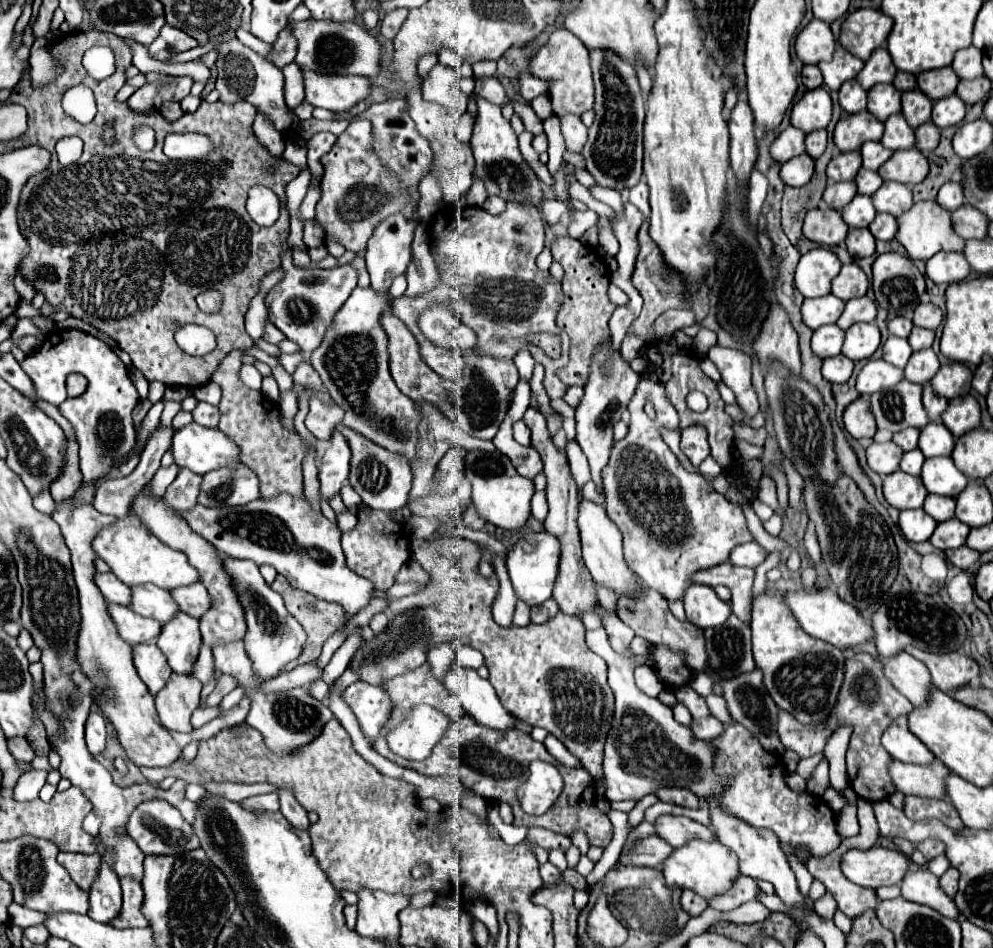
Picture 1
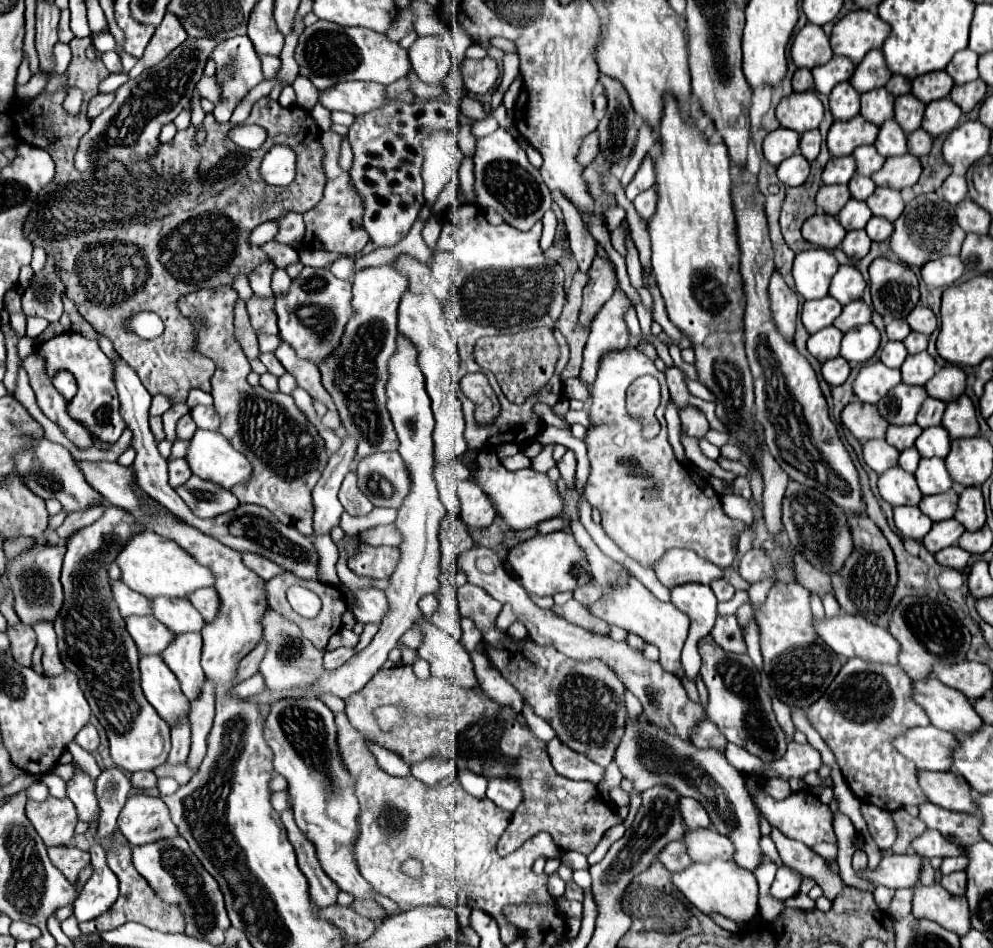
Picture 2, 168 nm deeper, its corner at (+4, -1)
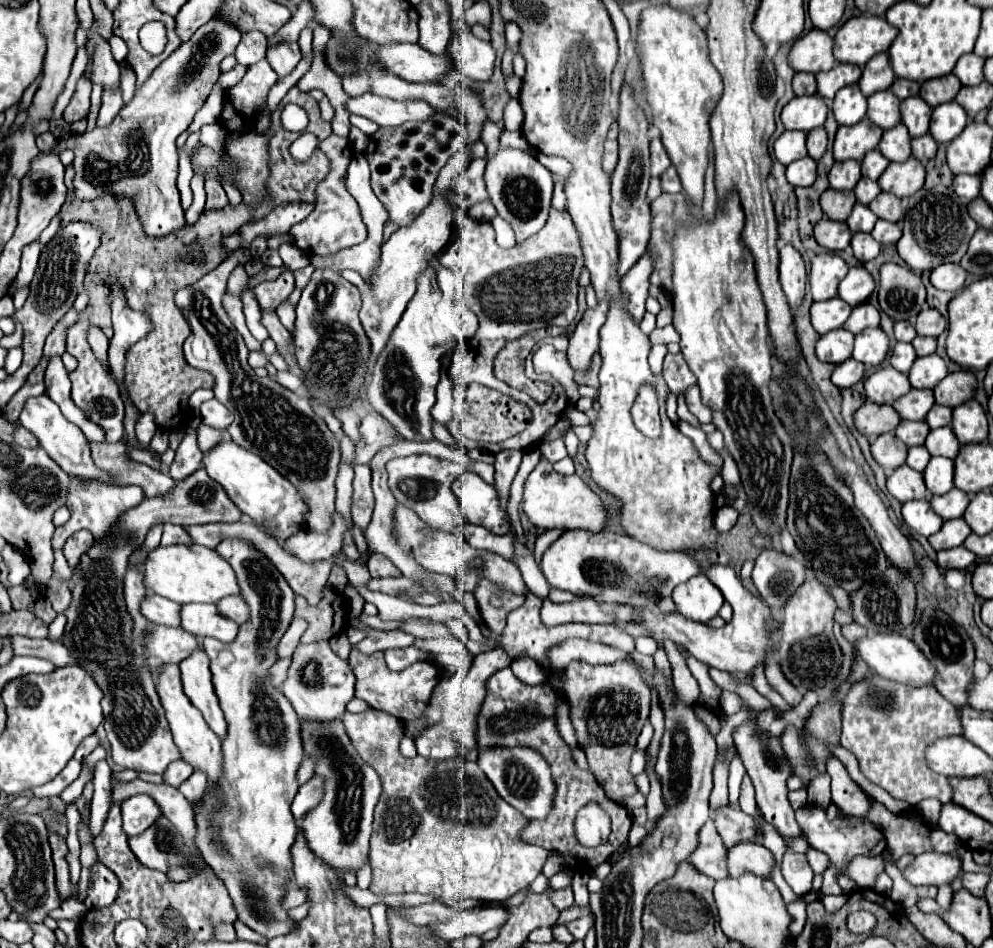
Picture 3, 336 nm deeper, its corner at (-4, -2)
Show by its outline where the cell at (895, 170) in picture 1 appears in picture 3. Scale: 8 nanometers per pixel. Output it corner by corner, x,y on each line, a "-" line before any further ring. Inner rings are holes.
911,156
905,162
891,162
877,182
883,192
893,192
897,198
909,198
923,188
925,168

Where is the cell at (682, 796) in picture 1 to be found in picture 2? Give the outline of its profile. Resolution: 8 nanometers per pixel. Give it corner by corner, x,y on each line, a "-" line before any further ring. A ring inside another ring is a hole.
679,797
679,813
685,821
687,827
697,829
697,827
709,827
709,815
707,811
701,807
701,803
693,797

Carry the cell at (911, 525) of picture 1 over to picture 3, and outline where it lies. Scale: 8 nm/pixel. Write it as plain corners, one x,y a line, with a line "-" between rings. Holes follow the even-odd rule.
927,498
905,502
903,504
903,520
911,530
915,530
917,534
923,534
923,536
931,536
931,534
939,532
941,524
943,524
943,520
929,506

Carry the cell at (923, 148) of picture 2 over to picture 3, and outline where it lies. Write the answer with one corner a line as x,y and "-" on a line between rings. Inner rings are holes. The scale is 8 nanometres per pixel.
925,134
925,136
915,138
915,140
911,142
911,150
913,150
913,156
915,156
917,160
927,162
927,160
931,160
931,158
935,156
935,152
937,152
937,142
935,142
929,134

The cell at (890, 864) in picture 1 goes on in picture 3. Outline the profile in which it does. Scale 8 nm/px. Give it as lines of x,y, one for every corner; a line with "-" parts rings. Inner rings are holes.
925,852
915,856
913,864
903,872
913,886
941,886
951,884
961,874
961,858
953,854

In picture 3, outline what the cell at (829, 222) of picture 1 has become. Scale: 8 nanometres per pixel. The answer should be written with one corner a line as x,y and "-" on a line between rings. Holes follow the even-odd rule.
823,218
815,224
815,240
819,246
823,246
827,250
839,252
849,246
851,232
845,226
845,222
835,222
835,220

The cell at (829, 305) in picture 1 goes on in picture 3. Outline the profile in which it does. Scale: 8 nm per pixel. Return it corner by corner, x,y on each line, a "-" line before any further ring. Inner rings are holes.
841,298
813,302
813,306
811,306
813,328
819,334
827,334
827,332
831,332
835,328
841,328
843,322
849,318
851,310
853,308
847,302
843,302

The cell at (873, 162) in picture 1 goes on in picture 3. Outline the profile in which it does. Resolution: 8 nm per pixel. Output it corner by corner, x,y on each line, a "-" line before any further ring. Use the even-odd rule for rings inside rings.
871,150
869,154
865,154
865,158
861,162
863,176
871,178
871,180
877,180
885,172
887,166
889,166
889,160
885,156
881,156
879,150

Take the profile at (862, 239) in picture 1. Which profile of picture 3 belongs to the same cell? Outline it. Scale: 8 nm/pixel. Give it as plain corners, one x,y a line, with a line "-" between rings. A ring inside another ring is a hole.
859,232
859,234
853,236
851,248
853,248
855,258
859,262
863,262
863,264
869,262
869,260
873,260
879,254
879,242
873,240
871,234
863,234
863,232

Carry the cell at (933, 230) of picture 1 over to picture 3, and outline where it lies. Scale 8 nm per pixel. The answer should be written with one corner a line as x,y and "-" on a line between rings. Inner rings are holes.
935,186
931,190
919,190
907,200
907,214
903,220
903,236
897,242
897,252
913,272
933,270
945,262
959,262
977,224
967,214
965,202
947,186

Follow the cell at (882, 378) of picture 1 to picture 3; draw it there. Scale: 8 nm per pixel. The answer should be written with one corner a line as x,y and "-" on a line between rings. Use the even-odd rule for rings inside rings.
893,366
879,368
865,380
867,400
875,404
893,404
909,390
911,390
911,384
907,380
907,374
901,374

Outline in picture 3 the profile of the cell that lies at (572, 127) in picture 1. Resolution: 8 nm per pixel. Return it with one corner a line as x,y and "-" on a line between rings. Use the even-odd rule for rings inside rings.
606,140
604,143
604,152
602,159
602,167
607,174
611,174
615,170
618,162
618,142
617,140

